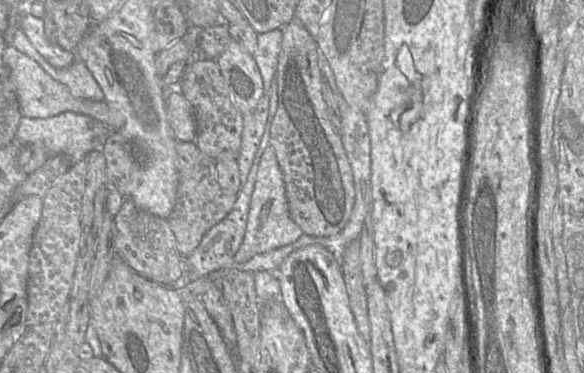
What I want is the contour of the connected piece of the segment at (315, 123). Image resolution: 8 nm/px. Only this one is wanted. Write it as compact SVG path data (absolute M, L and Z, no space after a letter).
M293 19L282 28L276 70L278 106L270 126L270 146L275 150L283 173L293 221L306 235L328 237L340 232L349 220L355 201L355 189L352 168L341 135L328 116L328 108L322 93L323 80L318 65L318 54L316 38L297 19Z

